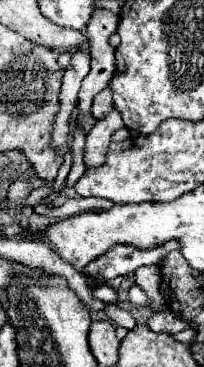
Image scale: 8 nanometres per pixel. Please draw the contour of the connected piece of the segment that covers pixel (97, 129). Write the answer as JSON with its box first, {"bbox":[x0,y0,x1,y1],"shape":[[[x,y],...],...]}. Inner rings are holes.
{"bbox":[85,107,123,169],"shape":[[[113,107],[113,111],[107,115],[107,119],[97,121],[91,133],[85,139],[85,169],[93,169],[97,165],[103,165],[109,143],[111,143],[111,133],[115,129],[123,127],[123,121],[119,117],[119,111]]]}

